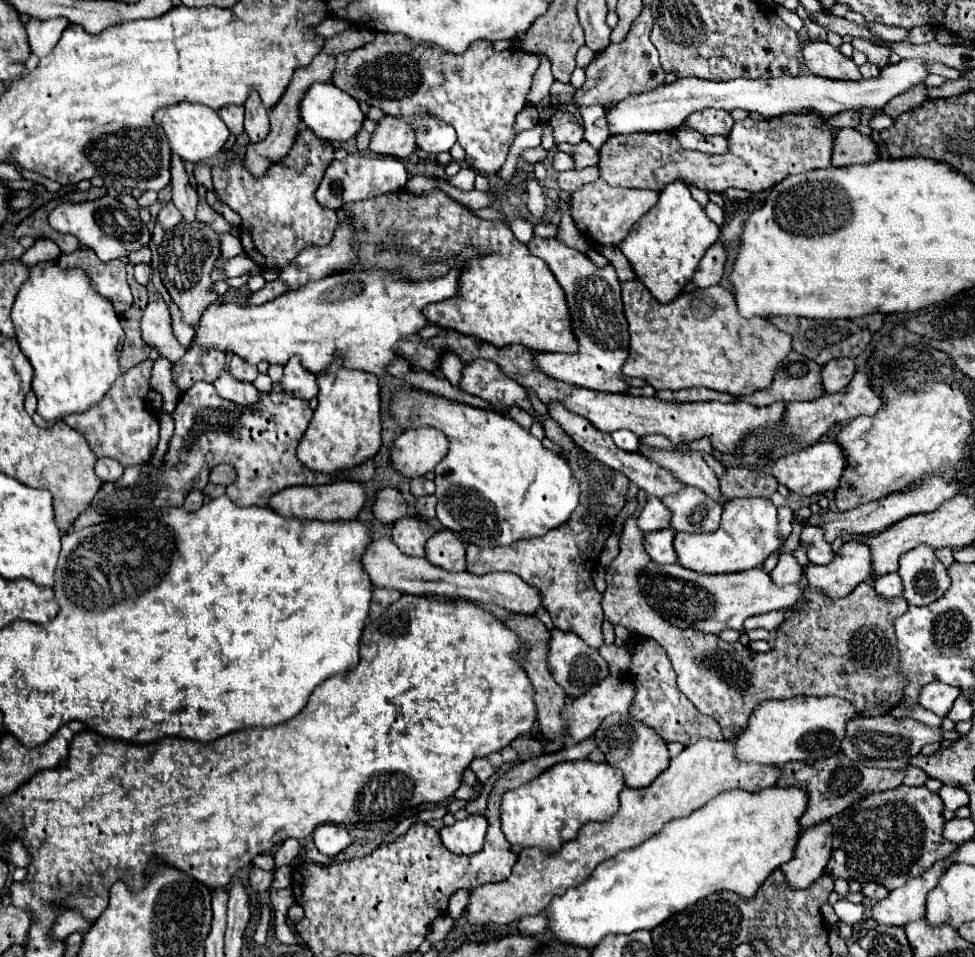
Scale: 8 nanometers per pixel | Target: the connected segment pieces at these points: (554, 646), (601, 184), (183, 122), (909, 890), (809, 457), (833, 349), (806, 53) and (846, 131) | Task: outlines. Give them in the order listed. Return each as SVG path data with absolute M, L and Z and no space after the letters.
M554 628L550 632L550 652L548 652L548 664L550 672L556 680L556 684L566 692L570 698L578 698L586 690L590 690L594 684L600 684L608 676L606 660L598 654L598 650L590 648L578 634L564 632Z
M594 180L572 194L572 218L576 228L592 242L598 244L620 244L630 228L658 202L658 192L654 190L634 190L634 188L614 188L604 180Z
M174 104L174 106L162 108L154 114L154 120L158 120L158 124L162 126L168 138L170 150L176 152L186 162L202 162L212 158L222 150L222 146L230 136L222 118L212 108L200 106L200 104Z
M946 860L934 864L924 874L910 878L902 888L892 890L884 900L872 906L870 918L880 926L900 926L904 928L908 922L924 918L924 902L926 894L936 886L942 876L942 866Z
M826 440L826 442L816 442L800 452L774 460L770 474L778 480L778 484L784 484L790 492L796 492L800 496L812 496L816 492L836 490L844 468L846 468L846 460L840 446L832 440Z
M766 316L766 320L772 322L778 330L788 332L792 336L794 352L806 356L808 360L814 360L820 366L824 366L834 358L854 358L862 354L872 338L870 330L860 328L850 320L812 320L812 318L786 318L786 316Z
M820 40L806 42L802 46L802 62L816 76L824 76L832 80L860 80L862 78L854 60L844 58L842 52L830 46L828 42L820 42Z
M840 128L834 132L832 166L852 166L878 160L878 146L854 128Z

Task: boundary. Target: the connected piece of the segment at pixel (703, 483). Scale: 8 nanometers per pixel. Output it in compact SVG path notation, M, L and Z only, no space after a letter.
M642 444L642 454L650 456L654 462L658 462L660 466L674 472L680 482L690 484L690 486L706 492L706 496L710 496L712 500L718 500L720 504L724 504L720 488L718 488L718 476L702 460L700 454L680 454L680 452L656 450L656 448L648 448L644 444Z

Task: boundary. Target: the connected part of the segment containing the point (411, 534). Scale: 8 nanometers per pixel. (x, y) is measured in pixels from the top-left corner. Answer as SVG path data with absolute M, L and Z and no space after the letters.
M402 518L394 522L392 540L408 556L424 556L424 546L436 530L420 518Z

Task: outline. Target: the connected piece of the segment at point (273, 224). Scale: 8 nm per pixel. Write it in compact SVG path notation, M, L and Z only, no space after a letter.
M304 130L296 138L284 162L270 164L268 174L262 178L250 176L238 156L230 156L226 166L212 168L216 194L242 216L242 248L258 266L282 270L302 248L330 244L338 218L334 210L326 210L316 202L314 192L324 176L324 170L334 160L334 150L334 144L324 142L310 130Z

